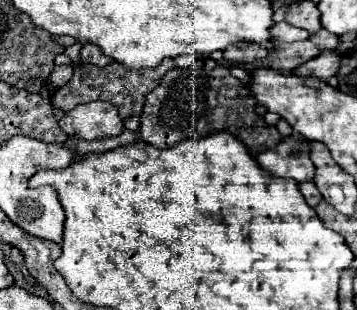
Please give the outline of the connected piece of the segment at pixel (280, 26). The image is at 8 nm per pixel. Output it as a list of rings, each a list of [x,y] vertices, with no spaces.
[[[284,20],[274,22],[270,28],[270,34],[272,34],[274,42],[294,42],[294,40],[308,40],[310,38],[310,34],[306,30],[300,30],[292,24],[286,24]]]

